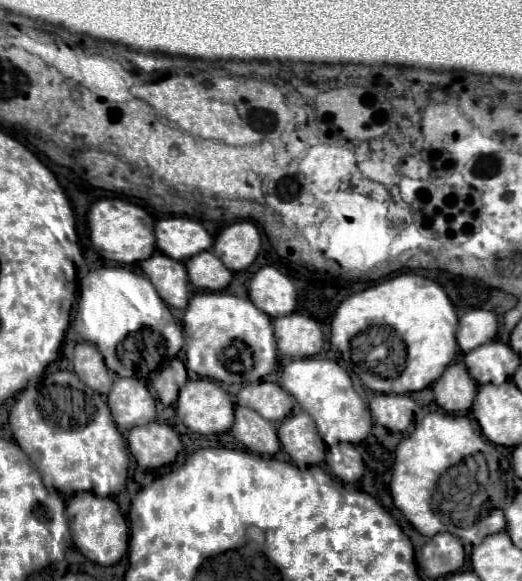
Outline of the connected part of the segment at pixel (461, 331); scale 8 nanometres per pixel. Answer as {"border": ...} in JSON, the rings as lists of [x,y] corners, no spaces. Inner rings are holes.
{"border":[[[471,310],[459,320],[457,344],[467,354],[479,344],[487,344],[497,336],[497,318],[487,310]]]}

